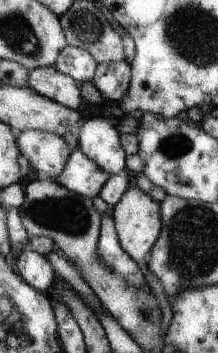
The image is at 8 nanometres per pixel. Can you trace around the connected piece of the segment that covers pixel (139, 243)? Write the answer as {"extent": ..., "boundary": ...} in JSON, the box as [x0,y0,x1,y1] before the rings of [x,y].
{"extent":[110,183,164,265],"boundary":[[[131,183],[118,203],[111,208],[110,215],[115,221],[117,236],[120,238],[122,249],[132,259],[135,259],[138,265],[147,263],[149,253],[164,231],[161,220],[161,204],[150,194],[147,194],[145,190]]]}

